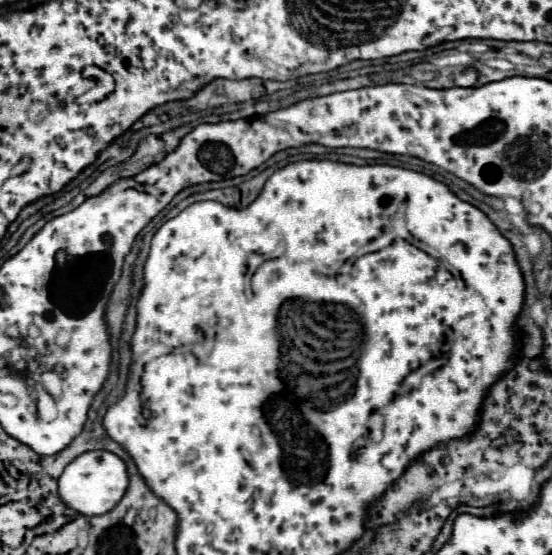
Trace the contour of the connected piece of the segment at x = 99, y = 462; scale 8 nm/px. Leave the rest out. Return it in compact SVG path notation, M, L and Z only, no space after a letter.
M107 450L85 452L65 466L59 478L59 496L67 508L73 508L79 514L101 516L117 506L117 502L123 498L127 490L127 482L129 482L129 476L119 456Z

